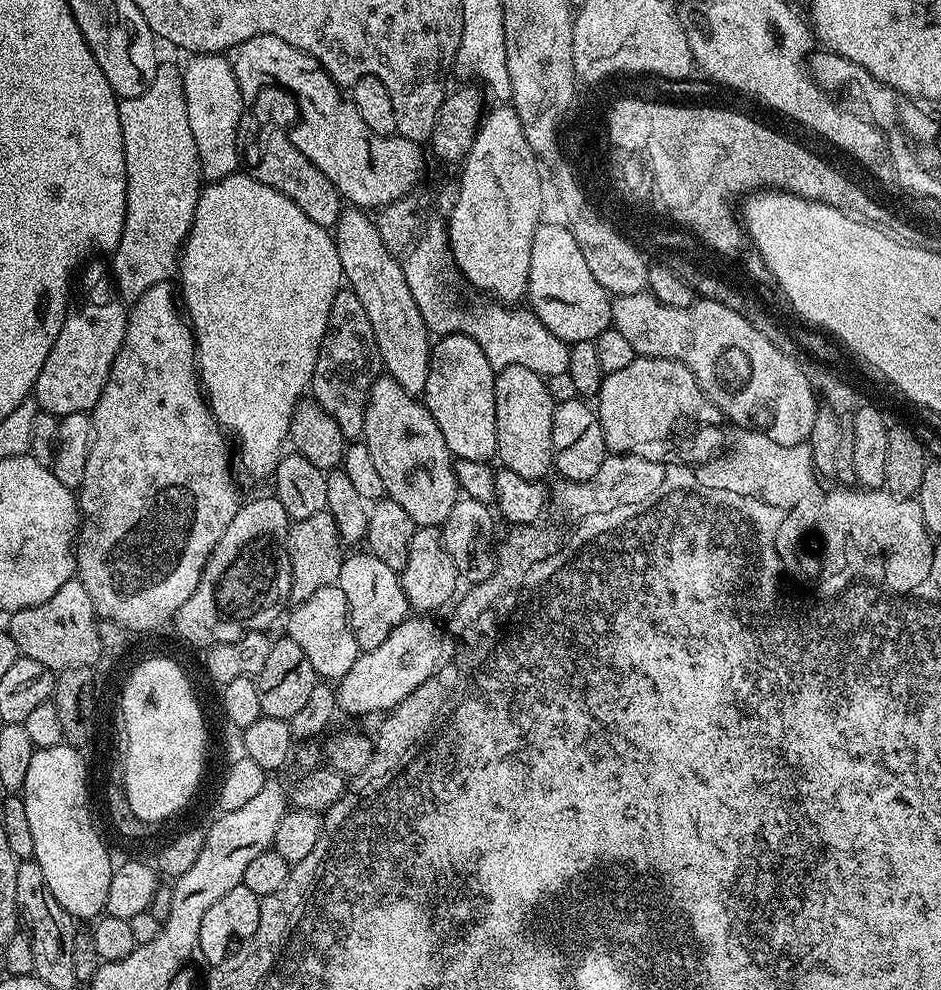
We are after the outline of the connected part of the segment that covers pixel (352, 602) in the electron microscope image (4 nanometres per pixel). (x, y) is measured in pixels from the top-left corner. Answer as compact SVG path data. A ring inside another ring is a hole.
M361 550L353 554L345 555L340 567L340 579L338 581L342 594L346 594L346 606L348 617L352 623L352 633L358 642L361 652L374 650L374 646L382 646L394 630L403 620L410 615L408 599L402 590L400 573L390 570L382 558L373 556L367 550Z

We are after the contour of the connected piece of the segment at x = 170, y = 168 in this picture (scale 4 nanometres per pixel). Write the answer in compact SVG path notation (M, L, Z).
M160 62L153 81L137 97L120 100L122 142L126 154L126 222L122 238L111 253L111 279L121 300L131 302L142 298L150 286L165 283L168 275L175 273L180 259L180 249L194 222L194 210L202 187L198 146L194 146L194 133L190 131L190 117L186 115L186 94L181 65Z

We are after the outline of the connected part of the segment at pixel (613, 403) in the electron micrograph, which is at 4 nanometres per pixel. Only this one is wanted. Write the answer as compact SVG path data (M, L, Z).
M637 356L630 366L607 373L594 398L594 407L608 452L612 454L628 454L637 441L662 438L676 417L692 417L706 425L719 425L722 420L714 402L710 402L685 364L653 356Z

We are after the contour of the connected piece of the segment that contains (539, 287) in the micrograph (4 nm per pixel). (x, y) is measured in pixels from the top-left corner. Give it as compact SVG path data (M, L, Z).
M541 222L536 227L530 250L526 304L543 322L546 330L550 330L550 334L558 334L558 338L571 346L587 340L595 341L602 330L609 328L612 322L612 300L598 278L590 274L590 266L586 266L586 258L582 258L582 250L578 250L578 242L571 228L560 224Z

